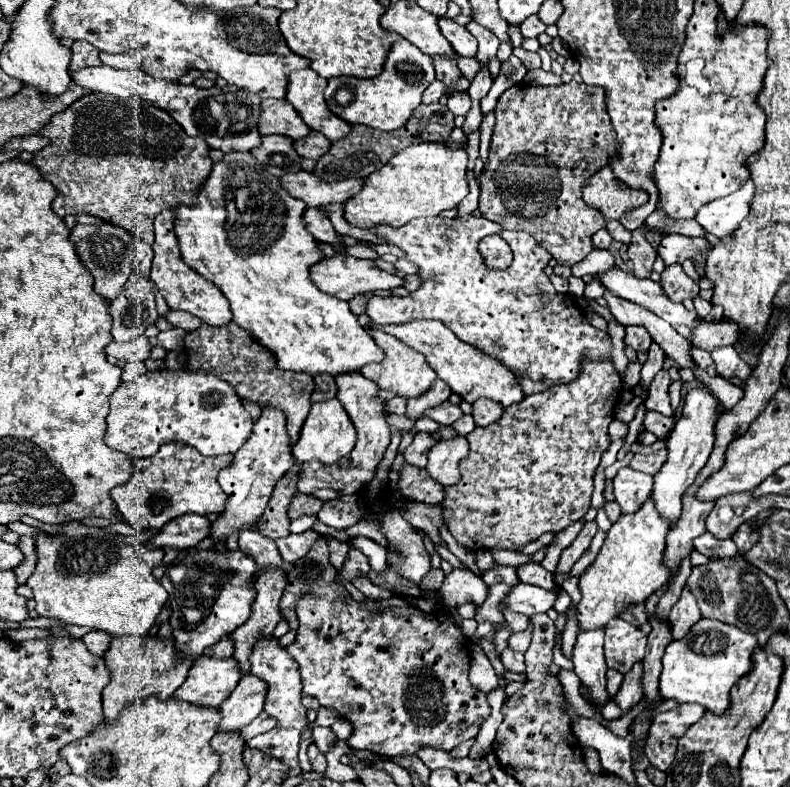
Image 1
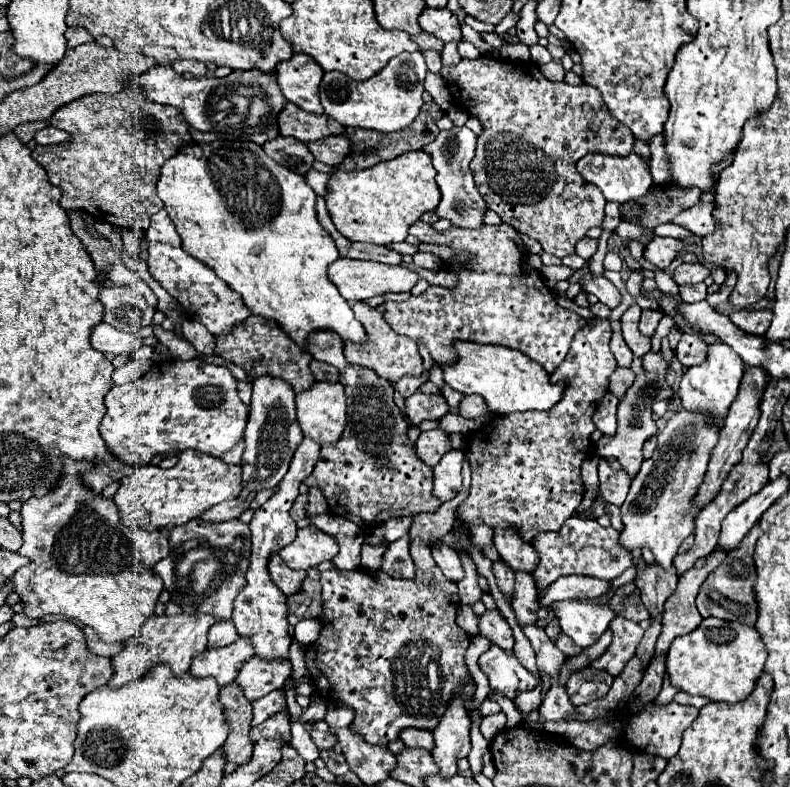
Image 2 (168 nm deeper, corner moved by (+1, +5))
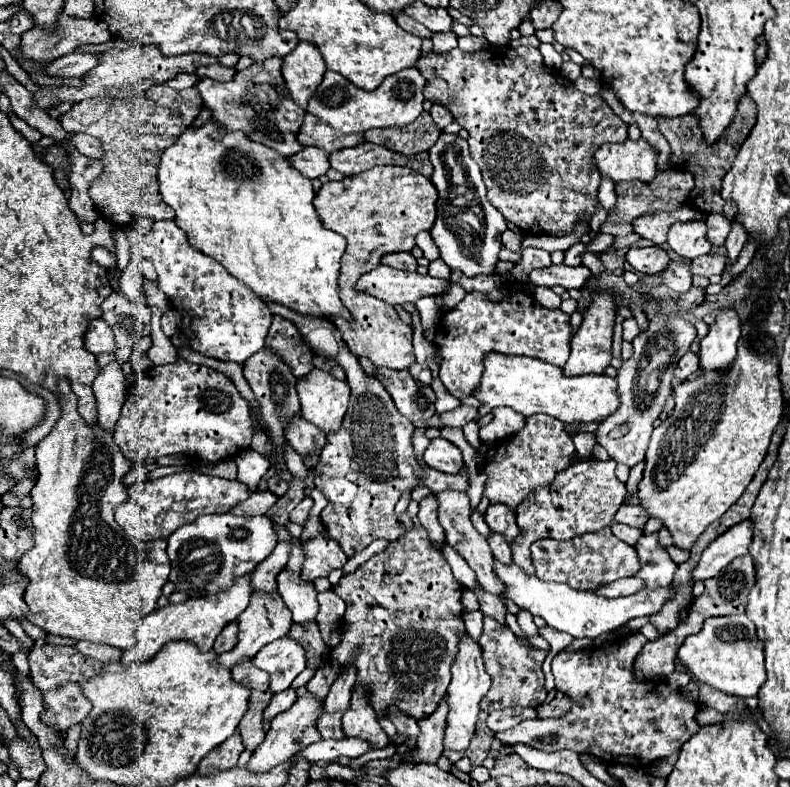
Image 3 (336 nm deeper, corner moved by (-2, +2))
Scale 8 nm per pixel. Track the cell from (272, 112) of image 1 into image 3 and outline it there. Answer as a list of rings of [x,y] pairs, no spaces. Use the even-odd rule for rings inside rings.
[[[312,113],[304,115],[304,123],[302,123],[296,139],[300,145],[314,145],[314,147],[320,147],[328,153],[334,153],[344,147],[354,147],[364,141],[362,135],[346,135],[346,133],[334,131],[330,125],[322,123]]]

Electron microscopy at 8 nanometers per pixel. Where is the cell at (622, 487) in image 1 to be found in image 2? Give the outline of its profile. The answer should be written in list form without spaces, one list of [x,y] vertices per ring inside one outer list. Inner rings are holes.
[[[649,352],[643,358],[643,374],[637,374],[631,388],[625,392],[625,396],[619,400],[617,406],[617,432],[613,436],[601,436],[601,440],[595,444],[597,454],[599,456],[613,456],[621,462],[623,470],[629,472],[629,476],[635,476],[641,468],[643,462],[643,454],[641,448],[645,444],[645,440],[649,440],[651,436],[657,434],[657,424],[653,422],[653,402],[655,400],[669,400],[675,396],[673,388],[667,388],[665,382],[665,374],[669,370],[669,362],[663,358],[661,352]]]

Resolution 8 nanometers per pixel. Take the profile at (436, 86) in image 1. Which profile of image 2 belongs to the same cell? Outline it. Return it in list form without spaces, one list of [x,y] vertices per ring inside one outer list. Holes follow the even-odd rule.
[[[421,50],[421,54],[425,56],[425,62],[427,62],[427,68],[435,74],[439,74],[441,70],[441,52],[437,50]]]

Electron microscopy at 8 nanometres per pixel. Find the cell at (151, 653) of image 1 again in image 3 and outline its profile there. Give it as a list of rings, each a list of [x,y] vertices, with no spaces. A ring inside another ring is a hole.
[[[244,575],[242,579],[238,579],[234,583],[232,589],[226,589],[222,593],[216,595],[208,595],[206,599],[188,599],[186,603],[178,603],[178,605],[166,605],[162,609],[152,611],[150,615],[144,617],[142,625],[138,629],[142,629],[138,641],[134,643],[132,649],[124,651],[122,655],[122,663],[124,665],[132,665],[132,663],[144,663],[150,661],[166,643],[170,641],[192,641],[202,653],[208,653],[212,649],[214,639],[218,637],[218,633],[230,623],[236,621],[238,615],[248,607],[250,603],[250,583],[248,583],[248,575]]]

